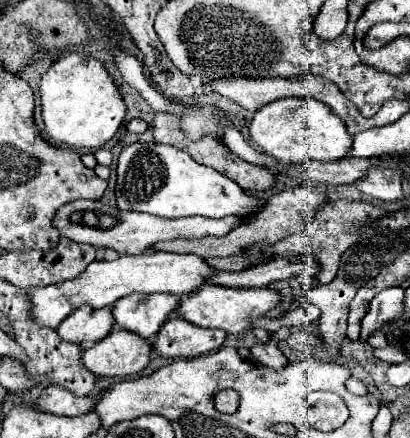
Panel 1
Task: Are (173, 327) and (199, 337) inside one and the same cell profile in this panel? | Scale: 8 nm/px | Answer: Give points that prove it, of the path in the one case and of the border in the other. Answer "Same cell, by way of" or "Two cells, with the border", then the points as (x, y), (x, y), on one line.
Same cell, by way of (185, 330)

